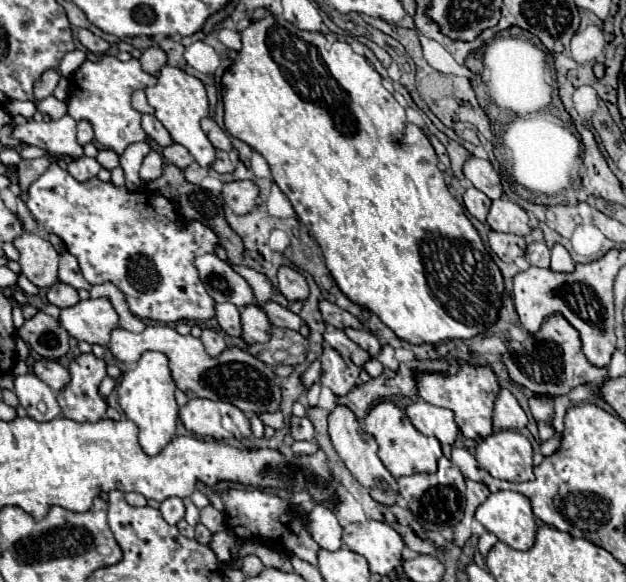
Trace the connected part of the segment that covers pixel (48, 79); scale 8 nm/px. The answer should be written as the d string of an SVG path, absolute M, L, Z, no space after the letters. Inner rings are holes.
M55 68L45 70L45 72L41 74L41 78L37 80L37 84L35 84L35 90L33 90L35 100L41 100L41 98L51 96L53 90L55 90L55 86L57 86L57 82L59 82L59 76L61 76L61 74L59 74L59 70L55 70Z

